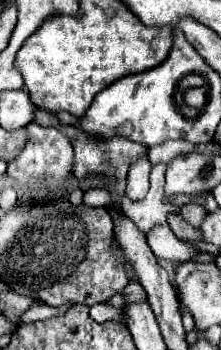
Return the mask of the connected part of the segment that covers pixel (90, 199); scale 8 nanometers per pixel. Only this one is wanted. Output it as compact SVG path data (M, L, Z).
M90 189L84 192L83 203L90 207L108 207L111 204L111 195L102 189Z

